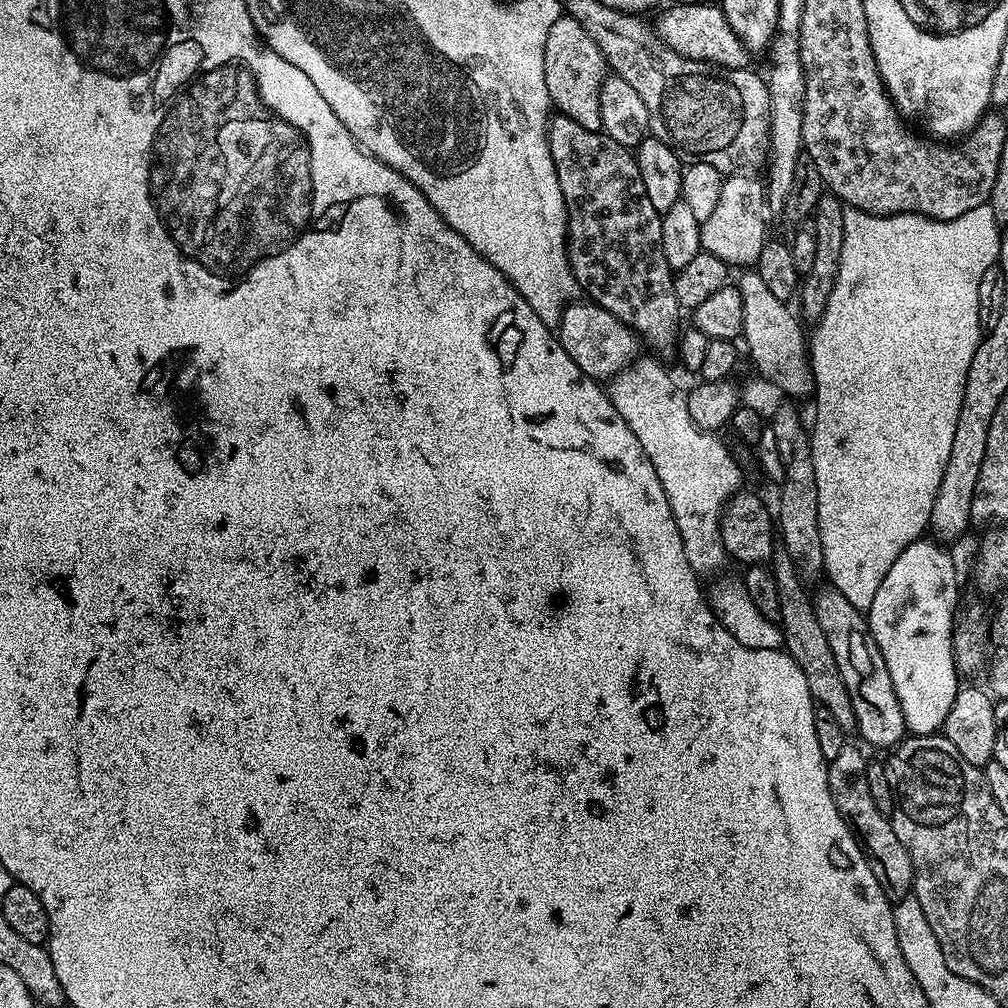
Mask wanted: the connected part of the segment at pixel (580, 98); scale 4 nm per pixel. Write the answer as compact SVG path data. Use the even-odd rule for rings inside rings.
M567 14L558 16L548 25L544 51L546 90L551 107L561 116L574 118L574 122L578 122L578 126L586 126L586 130L601 131L600 91L610 69L602 50L594 46L594 38L582 30L579 22Z

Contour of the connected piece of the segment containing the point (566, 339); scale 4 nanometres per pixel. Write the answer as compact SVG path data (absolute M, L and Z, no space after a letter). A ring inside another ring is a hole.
M576 303L565 304L560 313L559 342L566 350L566 354L570 354L570 358L574 358L574 362L585 376L591 376L597 382L611 381L619 372L624 371L633 360L637 359L637 333L623 324L617 316L600 307L599 304Z

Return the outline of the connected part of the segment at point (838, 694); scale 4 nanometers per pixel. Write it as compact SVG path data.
M780 550L770 561L772 577L778 582L778 602L780 618L778 625L783 632L784 643L789 656L802 666L802 674L806 674L806 686L810 686L813 701L819 707L830 710L838 721L838 726L845 730L855 729L856 715L850 702L850 694L846 690L846 682L842 682L842 674L838 674L838 662L834 662L834 650L830 650L830 642L826 642L826 633L816 617L816 606L813 599L804 590L802 578L796 571L796 564L788 557L787 552Z

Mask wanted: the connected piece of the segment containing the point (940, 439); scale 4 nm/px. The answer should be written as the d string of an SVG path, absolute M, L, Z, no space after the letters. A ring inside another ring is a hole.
M989 203L974 206L974 210L966 210L966 214L953 220L931 220L928 216L912 212L901 212L894 216L871 216L869 212L862 212L858 208L844 209L840 269L834 290L830 290L830 302L826 302L822 318L815 321L813 328L816 329L812 332L812 338L810 334L810 367L814 401L816 400L816 421L810 424L810 439L814 456L814 478L818 486L818 530L824 540L822 572L825 577L828 575L827 583L834 586L837 592L856 596L856 608L864 604L864 596L878 594L878 586L882 586L882 578L886 578L890 566L894 566L894 558L898 558L898 554L902 554L906 546L921 539L929 531L934 498L938 498L938 490L946 474L946 462L950 462L950 454L954 450L954 430L958 430L958 410L962 410L966 374L982 335L982 325L978 318L978 282L982 282L982 274L986 274L986 270L997 263L998 237L1002 232L1000 228Z

